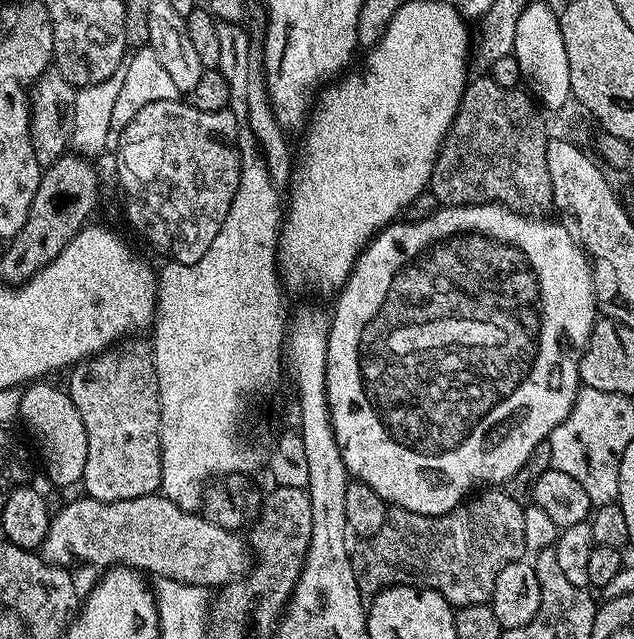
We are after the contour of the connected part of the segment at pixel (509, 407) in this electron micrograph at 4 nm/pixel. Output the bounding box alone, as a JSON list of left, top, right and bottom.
[326,204,598,516]

